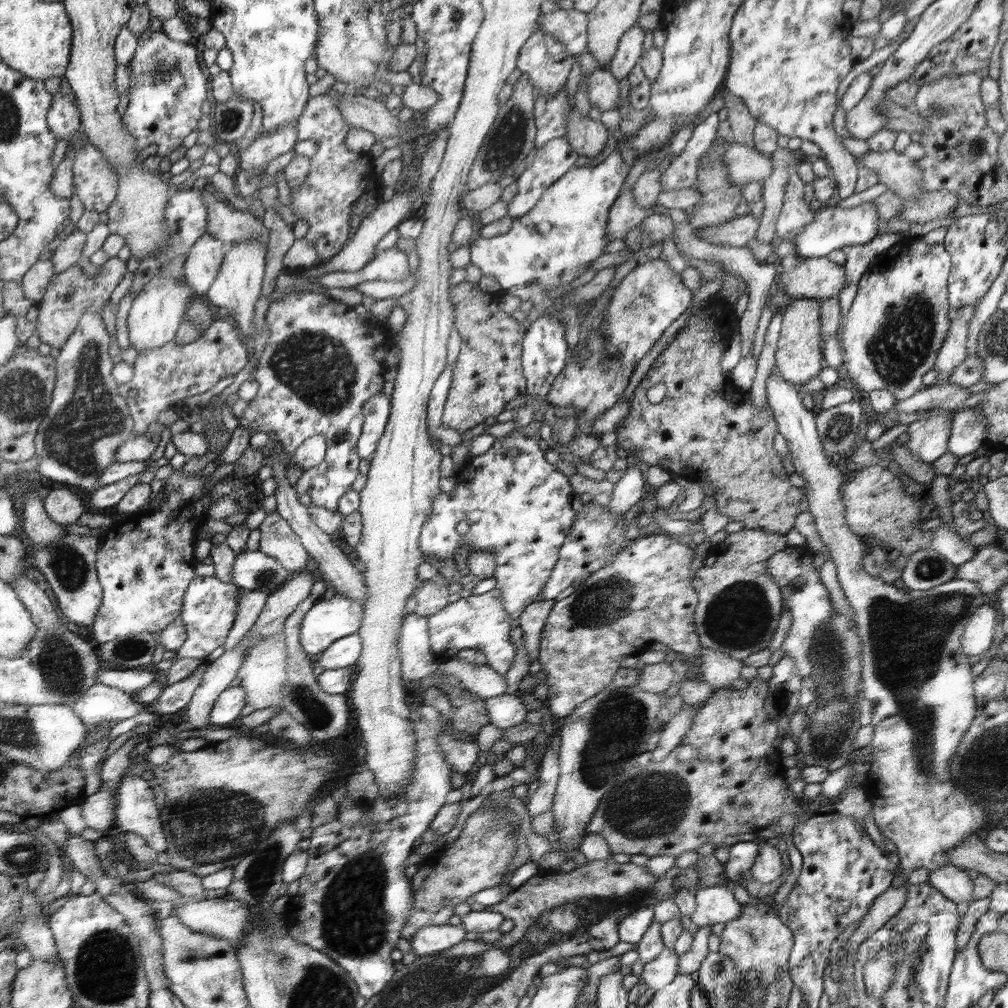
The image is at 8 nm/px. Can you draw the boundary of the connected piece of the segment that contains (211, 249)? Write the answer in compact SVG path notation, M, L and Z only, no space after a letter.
M209 232L196 241L185 260L185 278L193 292L204 294L212 286L230 244L214 238Z

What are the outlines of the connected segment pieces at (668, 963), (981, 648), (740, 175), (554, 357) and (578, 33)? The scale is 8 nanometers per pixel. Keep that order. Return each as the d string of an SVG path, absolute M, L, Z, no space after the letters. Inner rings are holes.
M665 946L653 961L644 965L639 980L644 981L652 990L661 990L677 977L679 960L680 957L674 948Z
M981 605L965 624L964 636L960 639L961 650L967 657L986 652L994 642L994 627L1000 612L996 607Z
M732 139L722 157L722 162L727 166L727 175L731 183L742 187L750 182L766 179L773 173L770 156L760 153L755 146L738 145Z
M543 316L529 322L524 340L525 352L521 355L521 363L525 366L525 375L528 379L526 393L538 395L538 400L547 402L550 385L558 378L567 364L566 353L569 349L565 330L557 316Z
M559 9L542 15L541 31L557 38L566 50L577 56L588 48L588 15L576 9Z

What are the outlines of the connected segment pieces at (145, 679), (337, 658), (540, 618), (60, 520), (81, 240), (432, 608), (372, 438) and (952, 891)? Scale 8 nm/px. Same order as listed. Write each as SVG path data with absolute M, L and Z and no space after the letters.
M150 666L148 670L102 670L102 676L98 674L99 680L97 684L104 684L110 688L116 688L121 692L135 695L148 685L152 684L157 678L158 673Z
M354 634L345 638L340 638L314 658L316 666L328 669L339 669L347 666L354 668L355 662L361 655L363 644L360 636Z
M540 597L536 602L532 602L525 609L525 613L518 618L519 627L524 632L523 639L526 646L526 652L530 658L530 663L539 658L539 643L542 630L546 625L546 620L554 607L554 600L542 600Z
M66 488L50 490L43 498L43 505L50 520L63 526L78 521L86 512L82 500Z
M75 227L67 230L57 246L51 261L54 263L55 274L60 274L76 265L78 258L83 254L83 248L88 234Z
M439 577L424 581L422 586L418 586L414 590L414 598L418 603L414 613L419 616L432 617L448 607L448 598L451 595L449 590L450 583L450 580Z
M383 391L375 394L374 402L370 402L370 410L366 410L366 430L362 430L362 442L357 442L357 453L370 460L377 450L378 441L384 436L385 426L392 414L392 398Z
M952 863L930 871L928 883L956 904L974 899L973 874Z

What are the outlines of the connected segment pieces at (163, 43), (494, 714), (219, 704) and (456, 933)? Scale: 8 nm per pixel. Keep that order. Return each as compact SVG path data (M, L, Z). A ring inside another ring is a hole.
M147 28L138 36L138 46L134 58L129 62L128 74L130 74L130 91L128 96L128 109L122 115L124 128L136 138L138 150L143 150L149 146L158 147L156 155L166 157L182 146L184 138L190 132L196 131L196 122L202 116L202 104L208 98L208 78L202 72L200 60L198 60L198 50L192 43L176 42L170 40L163 30Z
M519 694L493 697L486 699L484 704L489 723L496 728L506 730L526 721L526 706Z
M234 686L218 698L210 713L210 722L216 726L232 726L232 722L240 718L240 712L247 704L242 686Z
M462 925L425 926L410 942L416 956L426 956L461 944L466 938L466 933L467 930Z

